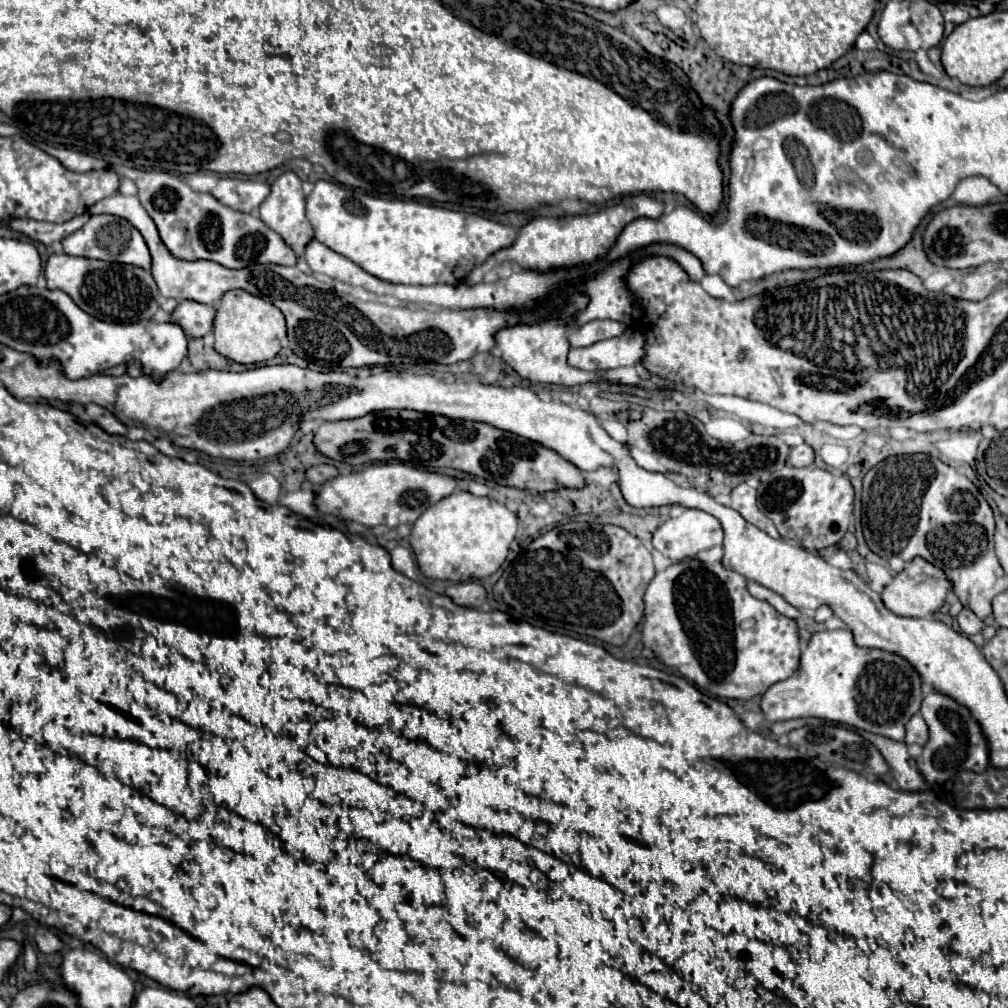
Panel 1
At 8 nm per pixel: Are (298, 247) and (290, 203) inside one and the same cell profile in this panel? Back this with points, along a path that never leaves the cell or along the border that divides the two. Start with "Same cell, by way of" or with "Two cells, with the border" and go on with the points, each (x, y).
Same cell, by way of (297, 242)

